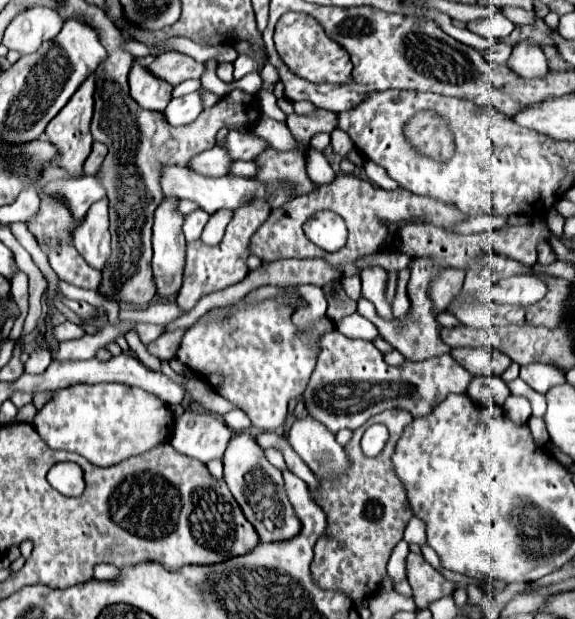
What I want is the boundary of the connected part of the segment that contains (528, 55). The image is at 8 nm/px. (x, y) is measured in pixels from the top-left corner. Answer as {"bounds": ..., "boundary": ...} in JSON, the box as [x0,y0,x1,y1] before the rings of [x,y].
{"bounds":[509,41,547,77],"boundary":[[[535,41],[517,43],[513,47],[513,61],[509,61],[509,67],[515,73],[521,73],[521,77],[541,77],[541,73],[547,73],[545,55]]]}

